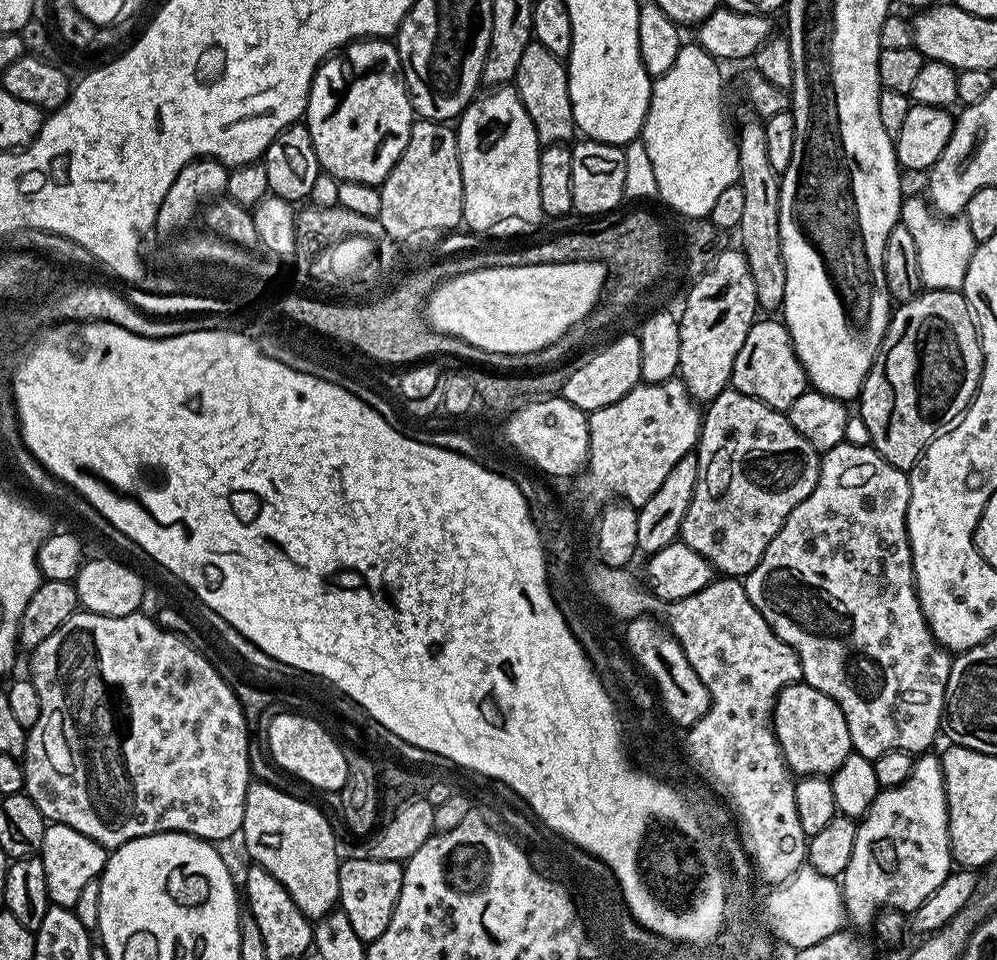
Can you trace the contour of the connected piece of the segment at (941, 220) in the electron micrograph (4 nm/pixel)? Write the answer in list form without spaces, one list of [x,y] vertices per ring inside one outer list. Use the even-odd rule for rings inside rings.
[[[923,195],[912,196],[900,205],[900,223],[910,230],[914,246],[918,246],[920,282],[925,289],[955,292],[963,289],[966,266],[978,241],[970,234],[970,226],[963,218],[945,218],[930,207]]]

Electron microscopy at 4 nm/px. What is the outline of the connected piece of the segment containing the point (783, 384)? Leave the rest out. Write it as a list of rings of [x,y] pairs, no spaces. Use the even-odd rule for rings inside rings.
[[[760,318],[750,326],[750,334],[746,334],[746,342],[742,342],[738,358],[734,358],[731,387],[766,406],[787,410],[803,392],[809,391],[810,385],[787,326],[772,319],[776,318]]]

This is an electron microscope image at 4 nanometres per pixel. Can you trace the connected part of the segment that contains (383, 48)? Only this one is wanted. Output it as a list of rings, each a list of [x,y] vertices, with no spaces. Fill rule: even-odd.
[[[388,38],[353,40],[351,44],[345,44],[341,51],[329,56],[312,79],[306,123],[314,142],[314,154],[318,154],[318,162],[323,171],[338,181],[377,186],[383,184],[384,179],[392,173],[402,150],[406,150],[406,142],[410,142],[410,130],[414,123],[412,100],[404,84],[400,55],[396,53],[395,43]]]

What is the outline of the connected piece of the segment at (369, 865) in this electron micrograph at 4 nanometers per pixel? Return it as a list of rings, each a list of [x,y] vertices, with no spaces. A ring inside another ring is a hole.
[[[367,854],[341,859],[338,874],[339,911],[350,918],[350,930],[358,934],[358,938],[371,942],[382,938],[386,926],[390,926],[390,918],[394,914],[394,906],[398,902],[398,894],[402,890],[402,874],[404,864],[398,860],[379,860]]]

